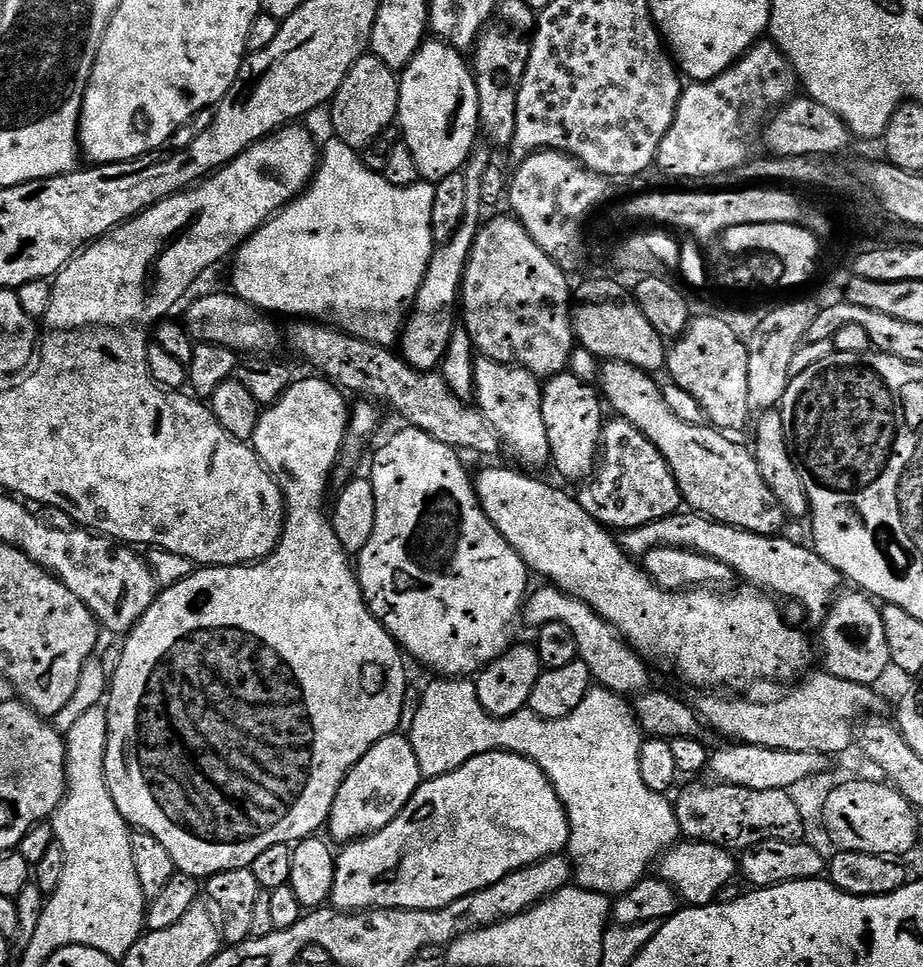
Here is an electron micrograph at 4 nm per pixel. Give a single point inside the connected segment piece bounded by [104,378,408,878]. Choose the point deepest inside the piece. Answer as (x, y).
(246, 693)

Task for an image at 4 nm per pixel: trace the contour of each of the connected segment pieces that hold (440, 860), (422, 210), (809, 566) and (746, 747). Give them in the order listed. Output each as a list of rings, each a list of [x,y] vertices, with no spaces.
[[[481,752],[453,772],[425,779],[390,826],[339,849],[330,904],[349,913],[382,908],[436,911],[475,892],[483,892],[506,878],[506,874],[547,856],[559,856],[567,847],[568,815],[543,770],[517,752]]]
[[[335,138],[329,140],[319,153],[312,183],[240,245],[231,261],[230,288],[239,300],[265,314],[281,312],[292,316],[288,318],[307,318],[339,328],[357,340],[392,346],[400,339],[402,325],[434,251],[432,215],[436,189],[428,182],[405,188],[390,186],[383,174],[367,168],[357,149]]]
[[[691,510],[681,511],[675,516],[667,516],[645,528],[633,528],[619,537],[620,546],[629,554],[643,554],[652,548],[689,548],[692,552],[701,552],[710,558],[718,558],[745,585],[759,588],[777,597],[797,600],[808,611],[816,626],[823,625],[838,593],[841,591],[842,577],[826,558],[816,553],[815,547],[807,543],[795,544],[792,540],[783,540],[783,535],[763,536],[735,528],[729,524],[718,524]]]
[[[733,743],[732,748],[721,752],[713,751],[710,756],[710,772],[722,784],[733,784],[750,790],[796,790],[799,784],[807,782],[811,776],[820,776],[830,764],[829,757],[821,752],[803,752],[802,750],[782,750],[781,748],[763,748],[757,744]]]

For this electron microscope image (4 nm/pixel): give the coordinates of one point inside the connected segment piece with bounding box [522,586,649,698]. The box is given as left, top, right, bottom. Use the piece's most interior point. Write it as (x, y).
(623, 670)

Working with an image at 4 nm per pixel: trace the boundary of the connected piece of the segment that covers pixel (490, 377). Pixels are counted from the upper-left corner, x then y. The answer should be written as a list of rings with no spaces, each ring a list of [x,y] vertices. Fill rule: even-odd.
[[[483,358],[477,359],[474,366],[476,383],[475,407],[496,428],[501,441],[509,448],[528,470],[540,468],[551,461],[550,438],[546,438],[546,421],[542,418],[541,381],[525,368],[516,368],[513,364],[503,364]]]

